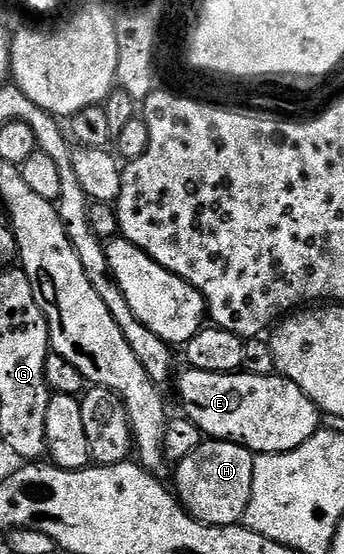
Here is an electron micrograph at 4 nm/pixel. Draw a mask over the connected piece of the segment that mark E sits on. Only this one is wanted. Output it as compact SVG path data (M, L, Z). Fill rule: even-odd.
M184 370L176 378L183 413L207 437L240 442L256 455L281 454L301 447L321 429L322 412L288 378L277 374L254 376L241 370L230 373Z

